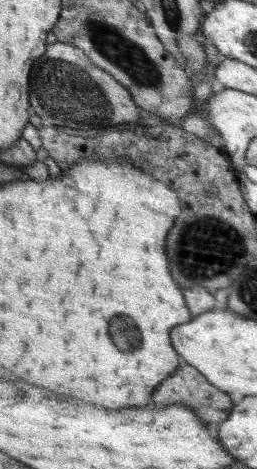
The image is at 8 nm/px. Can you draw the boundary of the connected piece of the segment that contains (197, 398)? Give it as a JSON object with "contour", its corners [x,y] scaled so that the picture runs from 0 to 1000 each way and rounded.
{"contour":[[[724,772],[704,774],[700,785],[619,821],[619,827],[595,836],[584,851],[588,861],[603,868],[638,868],[638,864],[661,864],[661,859],[739,864],[755,870],[755,881],[805,904],[840,902],[860,906],[860,902],[887,896],[903,870],[914,868],[883,838],[829,825],[774,789],[735,780]]]}

